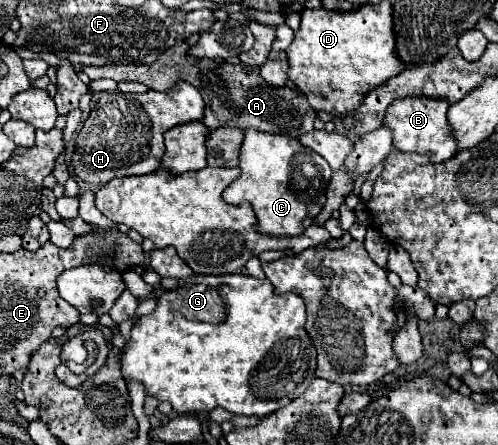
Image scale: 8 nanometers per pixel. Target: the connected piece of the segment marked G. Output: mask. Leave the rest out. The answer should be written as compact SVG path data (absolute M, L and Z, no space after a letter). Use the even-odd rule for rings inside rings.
M233 274L231 284L223 284L221 276L199 276L199 278L189 278L187 282L181 282L175 290L167 290L159 296L157 308L147 314L137 318L131 330L131 338L127 340L125 348L119 354L119 364L121 364L121 374L123 378L141 382L145 386L145 394L157 398L159 402L169 402L177 414L195 414L195 412L209 412L213 408L223 408L231 414L243 414L243 416L267 416L285 404L289 404L293 398L301 396L305 388L311 384L315 378L315 368L317 368L317 352L311 342L311 338L305 332L305 302L301 296L287 292L273 296L273 286L269 280L257 280L247 274Z

